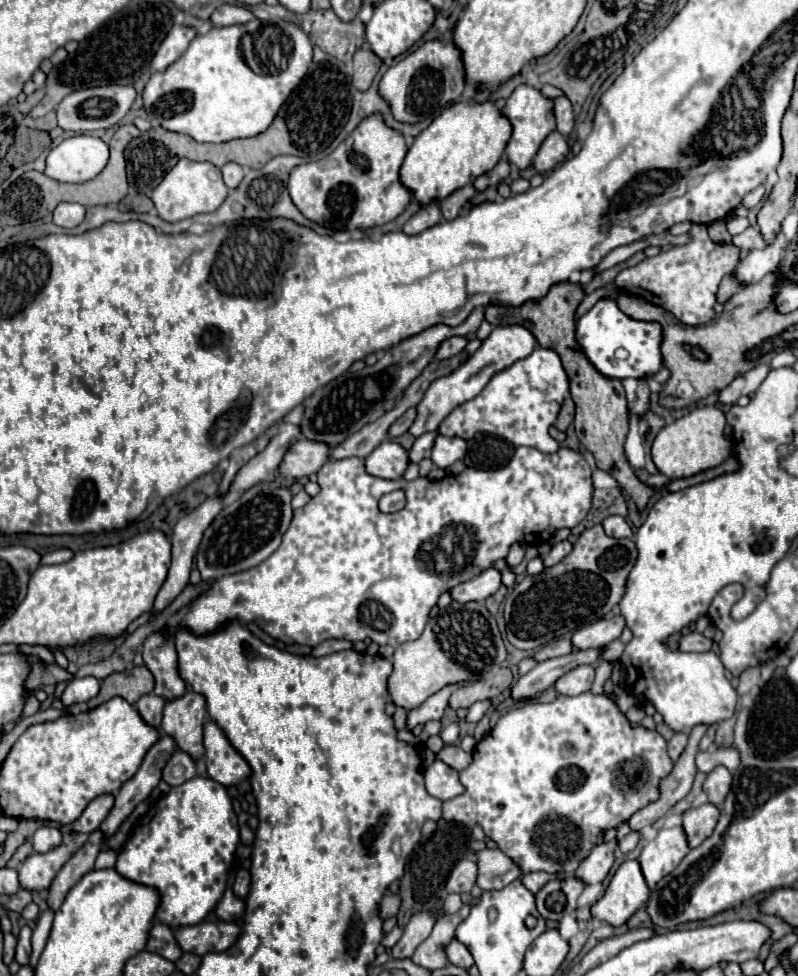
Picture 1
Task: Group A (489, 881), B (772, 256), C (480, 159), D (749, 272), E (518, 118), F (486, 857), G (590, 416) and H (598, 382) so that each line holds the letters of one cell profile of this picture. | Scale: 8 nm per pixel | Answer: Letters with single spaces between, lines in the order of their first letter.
A F
B D
C
E
G H

